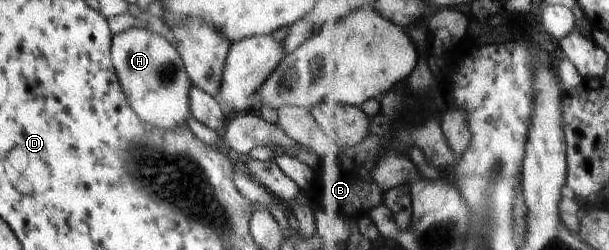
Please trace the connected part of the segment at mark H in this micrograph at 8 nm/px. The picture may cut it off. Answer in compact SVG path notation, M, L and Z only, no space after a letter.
M131 28L112 36L110 57L129 107L137 117L157 127L175 129L191 117L189 89L193 86L175 44L143 28Z

